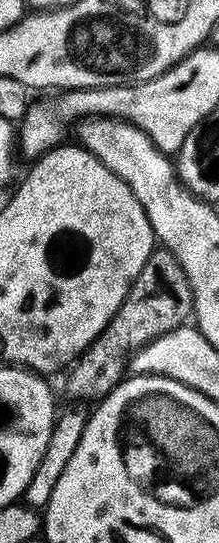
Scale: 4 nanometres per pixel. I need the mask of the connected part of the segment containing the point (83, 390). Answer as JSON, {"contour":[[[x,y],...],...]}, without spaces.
{"contour":[[[153,249],[142,271],[138,271],[122,307],[118,307],[118,311],[107,327],[96,336],[92,346],[85,349],[75,364],[67,370],[69,373],[68,382],[64,385],[65,391],[76,401],[99,402],[115,385],[120,384],[133,352],[155,337],[183,328],[193,316],[192,309],[192,288],[181,264],[168,249]]]}

